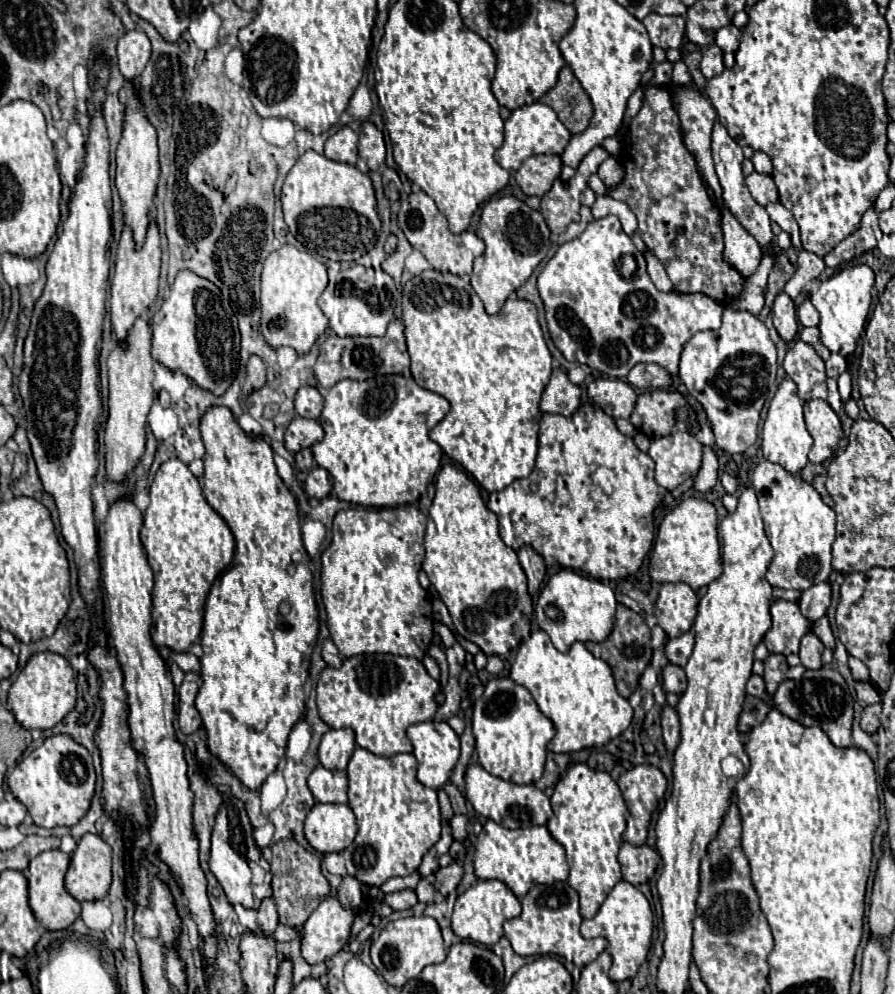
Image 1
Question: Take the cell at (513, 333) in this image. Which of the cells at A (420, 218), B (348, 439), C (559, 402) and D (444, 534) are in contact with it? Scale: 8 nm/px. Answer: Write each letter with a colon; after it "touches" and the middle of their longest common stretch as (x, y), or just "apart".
A: touches (447, 271)
B: touches (441, 419)
C: touches (542, 391)
D: touches (467, 474)

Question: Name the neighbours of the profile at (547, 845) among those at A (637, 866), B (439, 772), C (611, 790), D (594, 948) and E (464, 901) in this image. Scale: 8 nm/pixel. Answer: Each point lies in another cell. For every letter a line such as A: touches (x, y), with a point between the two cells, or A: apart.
A: apart
B: apart
C: touches (564, 849)
D: touches (543, 884)
E: touches (504, 883)

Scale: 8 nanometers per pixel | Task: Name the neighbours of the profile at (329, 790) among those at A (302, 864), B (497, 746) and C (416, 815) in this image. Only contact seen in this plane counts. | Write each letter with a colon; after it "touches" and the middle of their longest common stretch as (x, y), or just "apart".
A: apart
B: apart
C: touches (347, 786)

